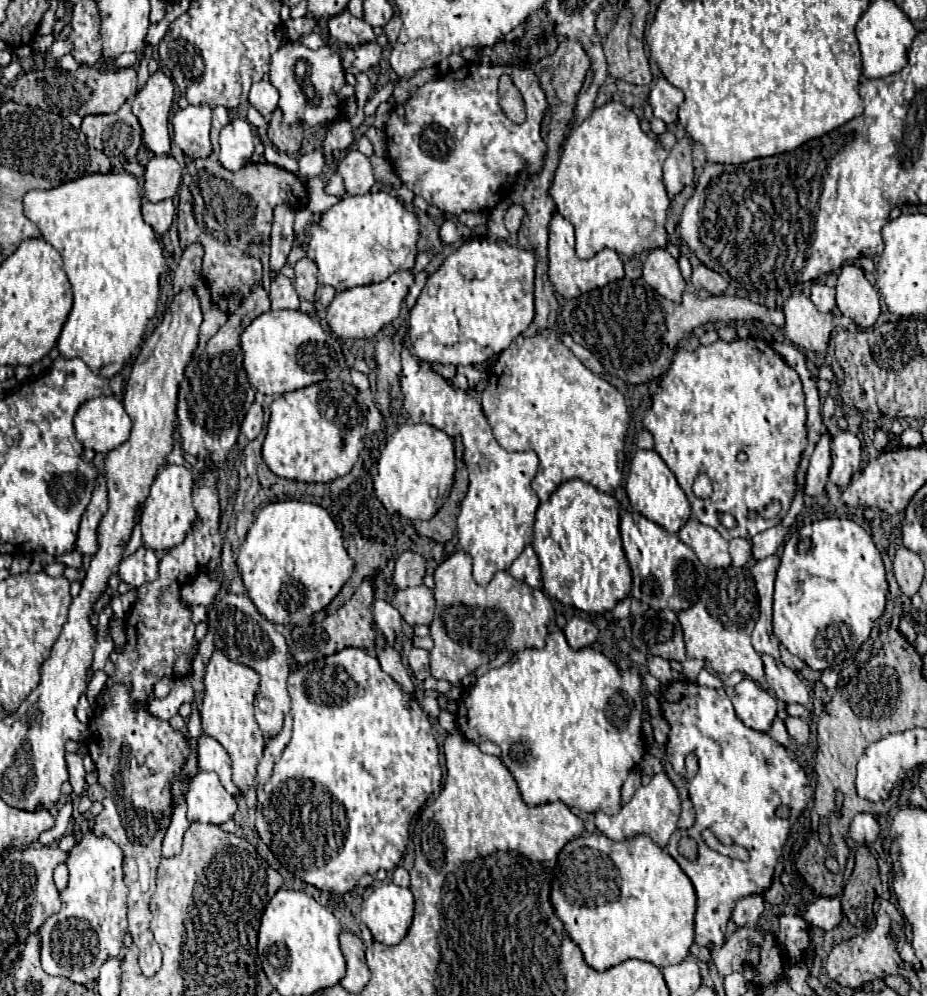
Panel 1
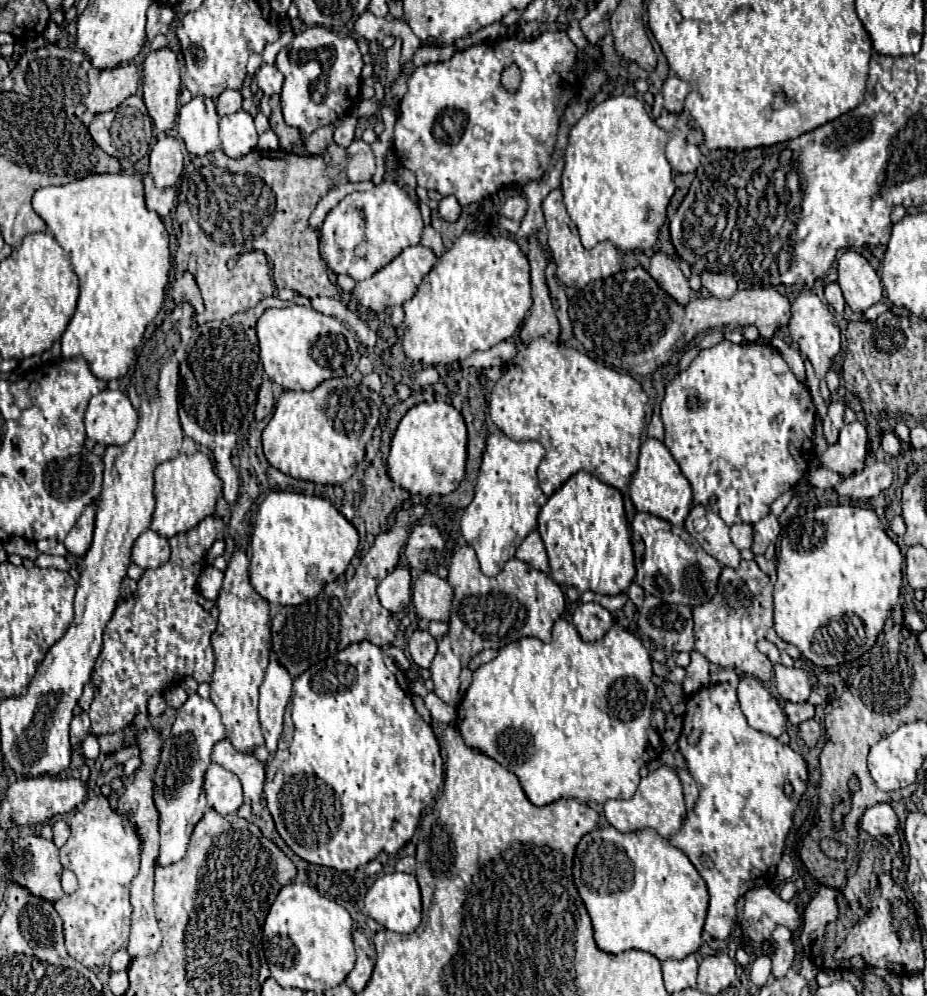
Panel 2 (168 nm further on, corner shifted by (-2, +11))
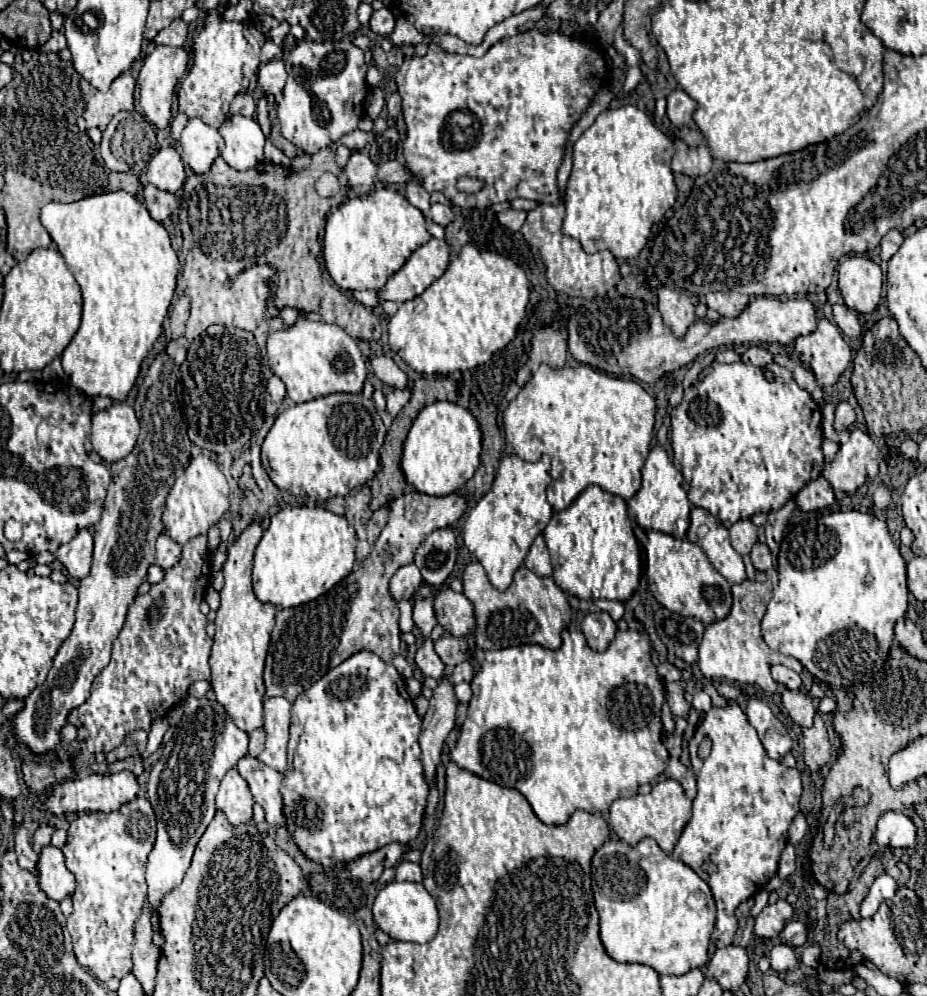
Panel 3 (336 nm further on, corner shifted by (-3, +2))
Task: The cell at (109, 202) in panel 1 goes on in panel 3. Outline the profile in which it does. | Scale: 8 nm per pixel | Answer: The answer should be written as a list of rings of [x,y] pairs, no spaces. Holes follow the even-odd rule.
[[[124,190],[86,196],[70,204],[50,202],[40,210],[40,222],[70,266],[84,298],[82,324],[62,352],[62,368],[70,382],[86,396],[108,396],[114,402],[122,402],[138,378],[142,360],[162,334],[162,322],[174,296],[180,262],[170,246],[168,232],[160,222],[150,218],[148,210],[136,196]]]

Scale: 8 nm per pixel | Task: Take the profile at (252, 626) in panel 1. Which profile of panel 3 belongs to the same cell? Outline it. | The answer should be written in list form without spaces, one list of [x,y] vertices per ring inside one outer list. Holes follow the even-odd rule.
[[[266,698],[264,700],[264,730],[266,730],[266,748],[258,756],[266,766],[286,772],[286,744],[288,744],[288,726],[290,726],[290,708],[292,704],[282,698]]]

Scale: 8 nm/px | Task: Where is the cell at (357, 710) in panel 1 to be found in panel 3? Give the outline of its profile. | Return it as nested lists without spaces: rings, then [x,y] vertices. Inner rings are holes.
[[[358,652],[354,656],[350,656],[348,660],[344,660],[340,666],[332,668],[326,676],[322,676],[316,684],[312,684],[308,690],[304,690],[302,694],[298,694],[296,702],[292,704],[292,720],[298,720],[302,726],[302,736],[298,738],[298,748],[294,754],[294,768],[292,774],[284,778],[282,782],[282,800],[284,800],[284,816],[286,816],[286,828],[290,832],[290,836],[294,838],[296,846],[302,850],[302,854],[316,862],[322,864],[324,868],[332,868],[338,870],[344,864],[354,862],[358,856],[364,856],[366,852],[374,852],[386,844],[398,842],[402,846],[406,846],[408,842],[412,842],[420,828],[422,828],[422,820],[424,820],[424,810],[426,810],[426,800],[428,800],[428,780],[424,776],[424,768],[422,768],[422,750],[418,744],[418,736],[420,736],[420,726],[422,726],[422,718],[416,714],[414,702],[410,700],[408,692],[406,692],[406,684],[402,680],[402,676],[396,672],[396,668],[384,660],[380,660],[374,652]]]

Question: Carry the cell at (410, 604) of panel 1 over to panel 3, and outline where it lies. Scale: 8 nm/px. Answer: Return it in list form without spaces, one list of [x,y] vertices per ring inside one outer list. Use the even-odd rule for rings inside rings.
[[[442,588],[434,598],[434,612],[438,624],[454,634],[454,636],[468,636],[474,626],[474,614],[472,614],[472,602],[450,588]]]

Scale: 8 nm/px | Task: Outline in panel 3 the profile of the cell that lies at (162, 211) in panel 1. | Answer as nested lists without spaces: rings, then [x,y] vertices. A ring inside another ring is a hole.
[[[146,184],[144,186],[144,206],[154,220],[164,222],[178,208],[178,198],[170,192],[162,192],[154,188],[152,184]]]

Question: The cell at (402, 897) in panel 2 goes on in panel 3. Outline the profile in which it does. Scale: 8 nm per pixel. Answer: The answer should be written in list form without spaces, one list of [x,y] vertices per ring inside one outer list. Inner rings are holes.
[[[390,882],[386,884],[372,906],[374,922],[382,932],[386,932],[394,940],[404,940],[404,942],[418,942],[424,944],[434,938],[438,930],[438,910],[434,898],[426,892],[422,884],[416,882]]]

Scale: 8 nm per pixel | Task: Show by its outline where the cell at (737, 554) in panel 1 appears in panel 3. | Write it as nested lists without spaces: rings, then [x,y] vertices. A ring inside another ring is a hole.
[[[740,520],[730,528],[730,540],[732,540],[732,548],[738,554],[746,556],[758,540],[758,528],[750,520]]]

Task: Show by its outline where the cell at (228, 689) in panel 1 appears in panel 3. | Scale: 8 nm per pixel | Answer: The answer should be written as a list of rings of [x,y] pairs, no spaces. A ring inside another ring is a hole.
[[[252,522],[240,538],[228,548],[228,558],[224,562],[224,578],[226,584],[220,590],[220,608],[214,644],[210,652],[210,668],[212,668],[212,690],[216,694],[218,704],[226,708],[234,724],[242,728],[246,734],[264,726],[262,702],[266,694],[266,686],[262,680],[264,660],[270,644],[270,632],[274,628],[276,608],[272,604],[264,604],[254,596],[252,590],[252,558],[254,550],[260,542],[262,528],[258,522]]]

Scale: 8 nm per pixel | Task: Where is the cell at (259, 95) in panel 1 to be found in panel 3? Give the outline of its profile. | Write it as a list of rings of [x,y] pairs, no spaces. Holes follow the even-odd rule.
[[[272,60],[272,62],[266,62],[266,64],[260,66],[258,86],[264,92],[278,96],[282,92],[284,84],[286,84],[286,70],[284,70],[284,62],[282,60]]]

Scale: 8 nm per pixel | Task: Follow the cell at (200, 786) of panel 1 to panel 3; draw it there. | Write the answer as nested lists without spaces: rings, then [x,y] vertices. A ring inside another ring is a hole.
[[[232,768],[222,778],[218,796],[216,796],[216,808],[222,810],[230,824],[246,824],[252,820],[252,794],[248,790],[246,780]]]

